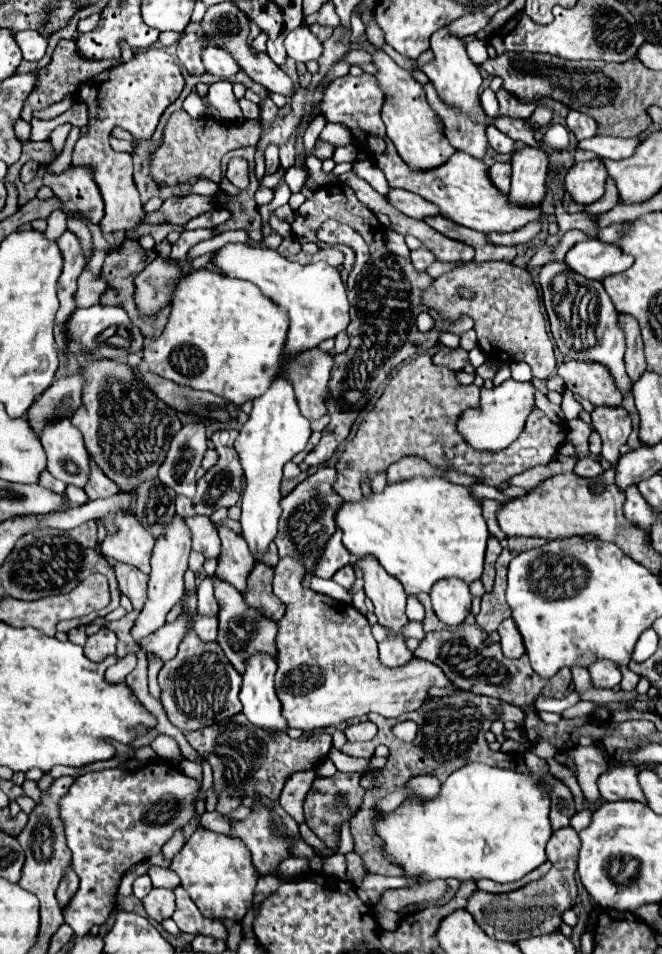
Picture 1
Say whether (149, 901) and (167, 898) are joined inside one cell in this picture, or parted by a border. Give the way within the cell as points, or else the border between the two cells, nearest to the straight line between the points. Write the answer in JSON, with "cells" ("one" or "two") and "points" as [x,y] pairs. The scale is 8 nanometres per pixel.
{"cells":"one","points":[[159,903]]}

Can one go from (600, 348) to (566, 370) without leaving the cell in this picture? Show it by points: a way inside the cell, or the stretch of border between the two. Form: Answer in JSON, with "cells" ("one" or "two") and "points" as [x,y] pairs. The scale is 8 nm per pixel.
{"cells":"two","points":[[565,360],[594,361],[598,364],[605,365],[605,367],[609,368],[609,371],[613,374],[617,387],[621,390],[621,393],[623,395]]}

